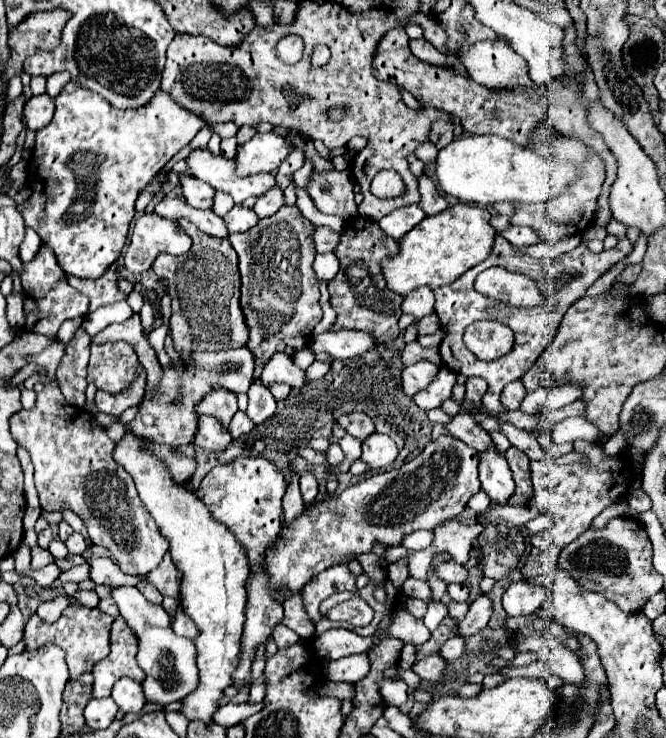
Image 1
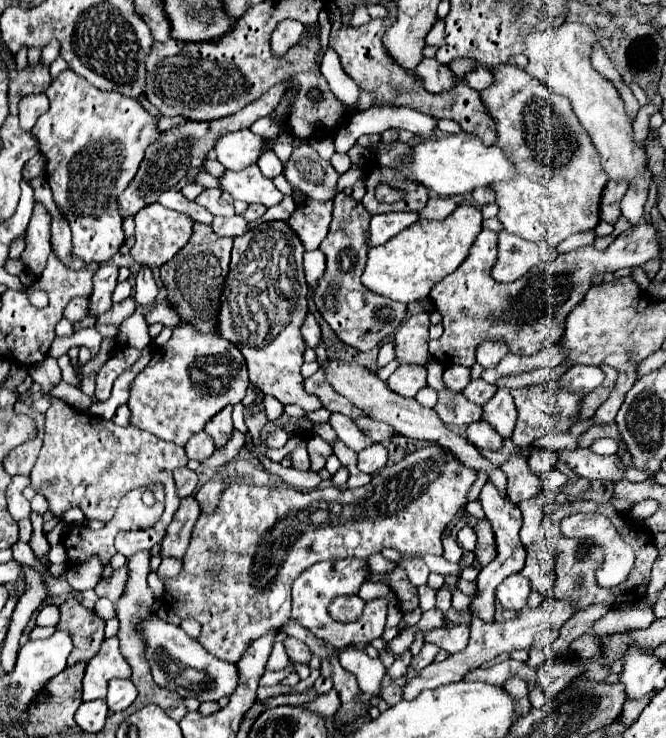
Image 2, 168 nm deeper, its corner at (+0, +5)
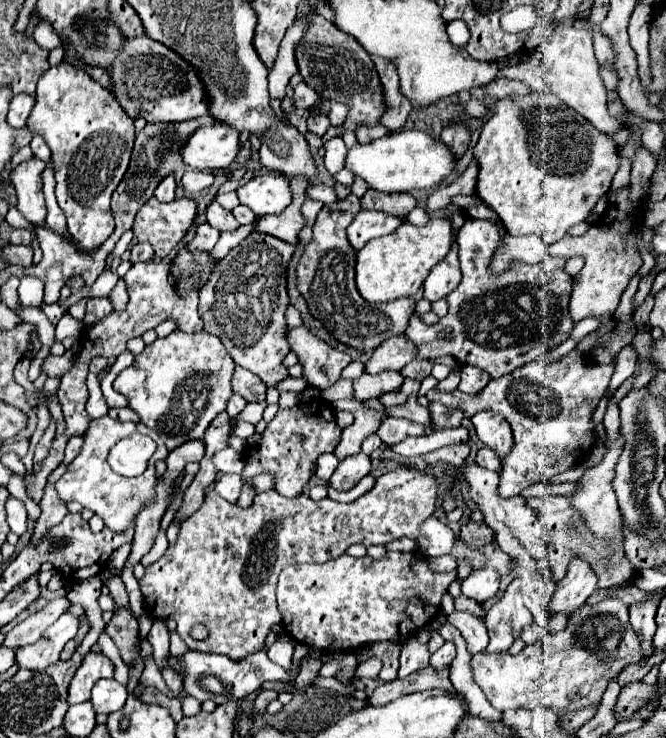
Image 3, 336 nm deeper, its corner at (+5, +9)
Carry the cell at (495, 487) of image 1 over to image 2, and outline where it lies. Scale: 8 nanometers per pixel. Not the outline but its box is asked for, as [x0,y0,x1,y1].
[473,482,525,622]

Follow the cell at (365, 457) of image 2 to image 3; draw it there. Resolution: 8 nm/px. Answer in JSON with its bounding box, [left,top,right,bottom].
[328,452,370,490]

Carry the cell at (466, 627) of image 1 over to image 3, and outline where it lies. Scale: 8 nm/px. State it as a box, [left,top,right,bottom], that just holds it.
[428,642,456,670]

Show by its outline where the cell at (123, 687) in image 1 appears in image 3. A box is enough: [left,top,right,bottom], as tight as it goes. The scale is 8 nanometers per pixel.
[92,680,126,714]

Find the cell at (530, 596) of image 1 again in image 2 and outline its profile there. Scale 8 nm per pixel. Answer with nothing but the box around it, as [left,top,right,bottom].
[495,574,531,612]

